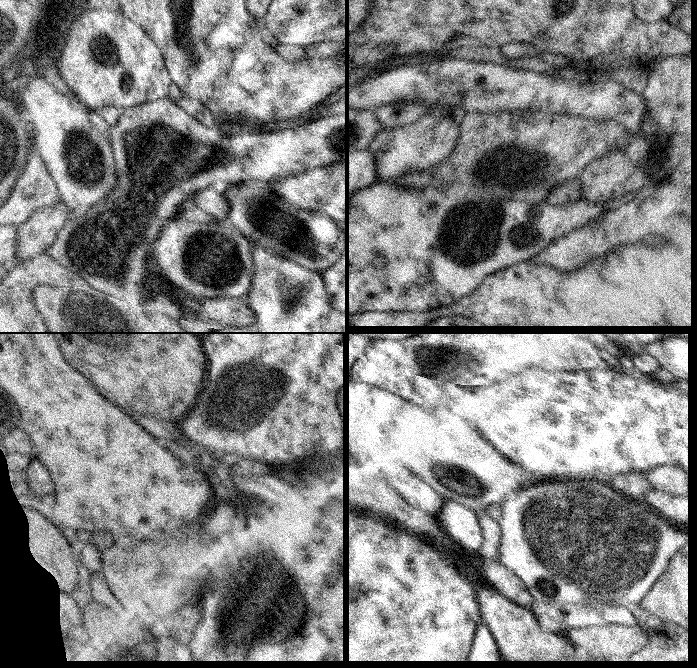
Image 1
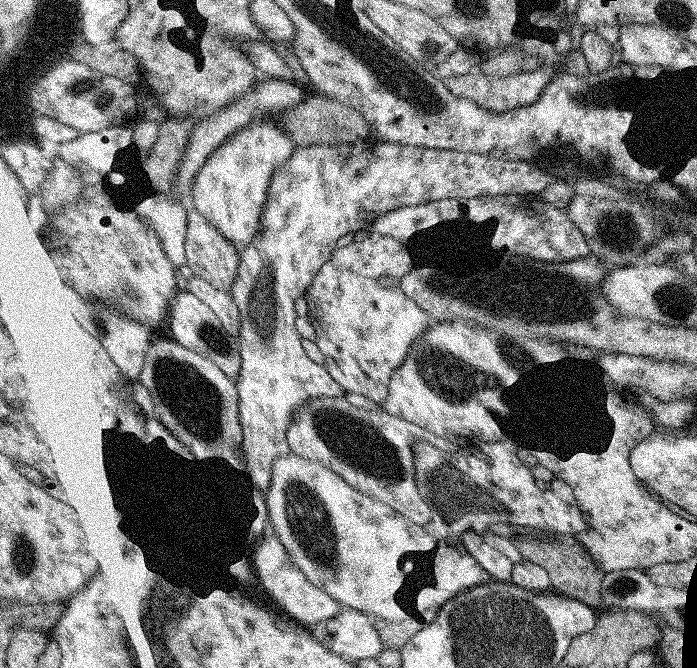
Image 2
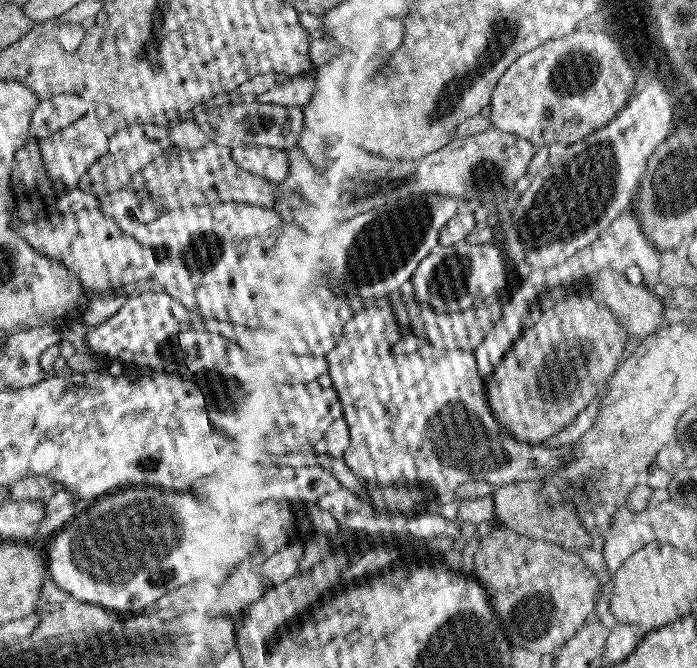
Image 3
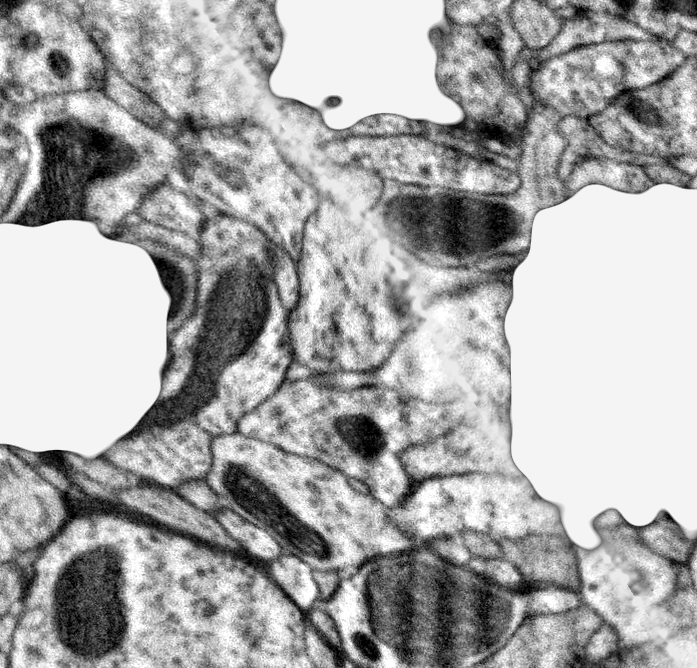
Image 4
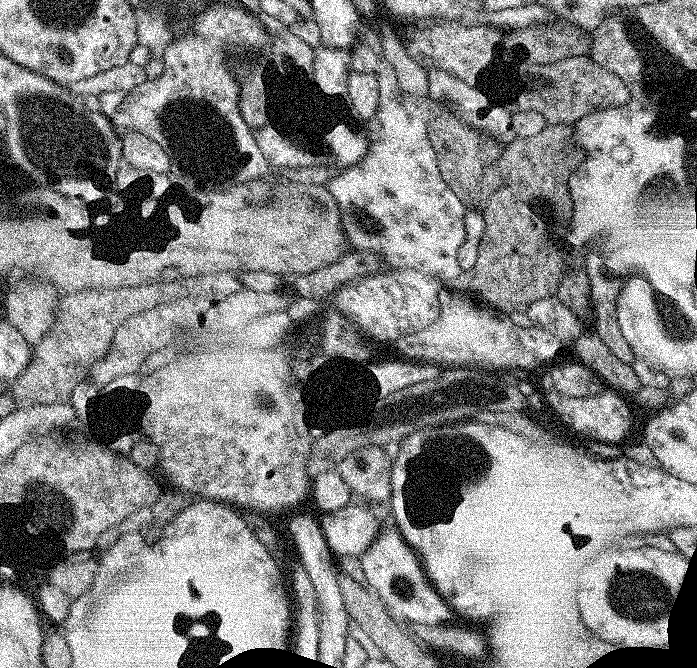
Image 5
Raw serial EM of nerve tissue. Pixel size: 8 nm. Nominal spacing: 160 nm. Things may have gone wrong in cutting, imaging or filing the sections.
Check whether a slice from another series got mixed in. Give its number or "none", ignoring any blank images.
none

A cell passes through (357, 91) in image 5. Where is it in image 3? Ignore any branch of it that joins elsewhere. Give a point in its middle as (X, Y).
(270, 163)

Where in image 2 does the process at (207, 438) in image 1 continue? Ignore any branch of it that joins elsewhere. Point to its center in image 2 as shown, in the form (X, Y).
(304, 217)

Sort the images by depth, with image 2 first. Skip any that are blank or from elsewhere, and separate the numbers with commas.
2, 4, 1, 3, 5

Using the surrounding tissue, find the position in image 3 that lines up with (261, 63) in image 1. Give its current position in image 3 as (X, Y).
(389, 86)

